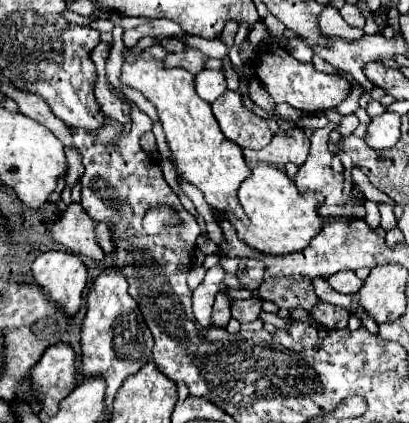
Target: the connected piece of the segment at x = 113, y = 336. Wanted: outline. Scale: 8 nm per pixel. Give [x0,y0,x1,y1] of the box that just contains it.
[80,269,154,407]

